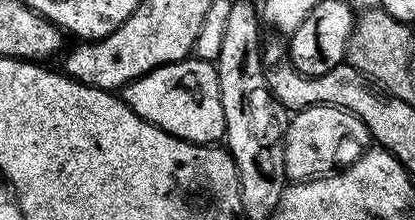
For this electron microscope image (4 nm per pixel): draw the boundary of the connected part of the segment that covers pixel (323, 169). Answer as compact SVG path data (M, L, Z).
M309 106L307 110L297 111L297 113L291 117L290 123L288 124L286 143L284 144L284 168L286 169L286 177L291 183L308 182L312 178L325 178L327 174L345 170L346 167L352 165L361 154L364 154L367 150L371 149L371 146L372 139L370 136L370 130L352 112L341 110L339 106Z

